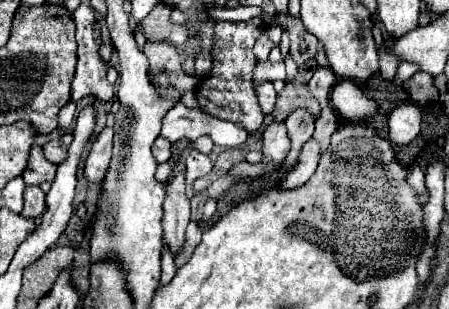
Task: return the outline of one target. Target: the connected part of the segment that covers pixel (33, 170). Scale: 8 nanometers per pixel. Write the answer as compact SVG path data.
M33 146L27 168L25 168L25 172L21 176L23 176L25 184L31 186L31 184L41 184L41 182L53 182L55 170L57 170L57 166L43 158L41 146Z

